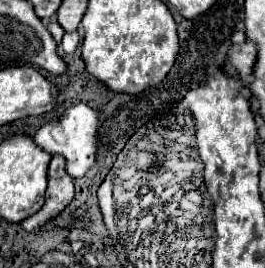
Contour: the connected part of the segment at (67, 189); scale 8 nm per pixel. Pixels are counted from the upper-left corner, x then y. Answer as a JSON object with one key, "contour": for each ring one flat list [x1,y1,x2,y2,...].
{"contour":[[61,154,53,156,47,176,49,176,49,184,47,184,43,208,25,222,19,222,19,226,27,232,35,232,43,222,55,218,73,200,75,194,73,178,65,172,65,158]]}

